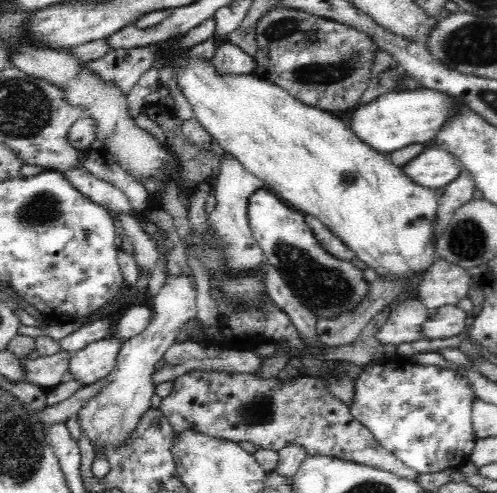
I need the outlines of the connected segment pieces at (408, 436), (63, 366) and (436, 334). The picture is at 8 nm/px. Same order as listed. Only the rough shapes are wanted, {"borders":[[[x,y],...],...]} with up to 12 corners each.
{"borders":[[[392,359],[356,379],[350,413],[408,468],[461,467],[473,390]],[[73,354],[25,358],[27,380],[49,389],[69,370]],[[456,304],[442,306],[423,324],[436,344],[457,340],[467,313]]]}

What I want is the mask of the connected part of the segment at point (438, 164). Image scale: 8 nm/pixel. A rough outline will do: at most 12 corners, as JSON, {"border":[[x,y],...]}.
{"border":[[434,144],[402,166],[420,186],[449,185],[464,168]]}

